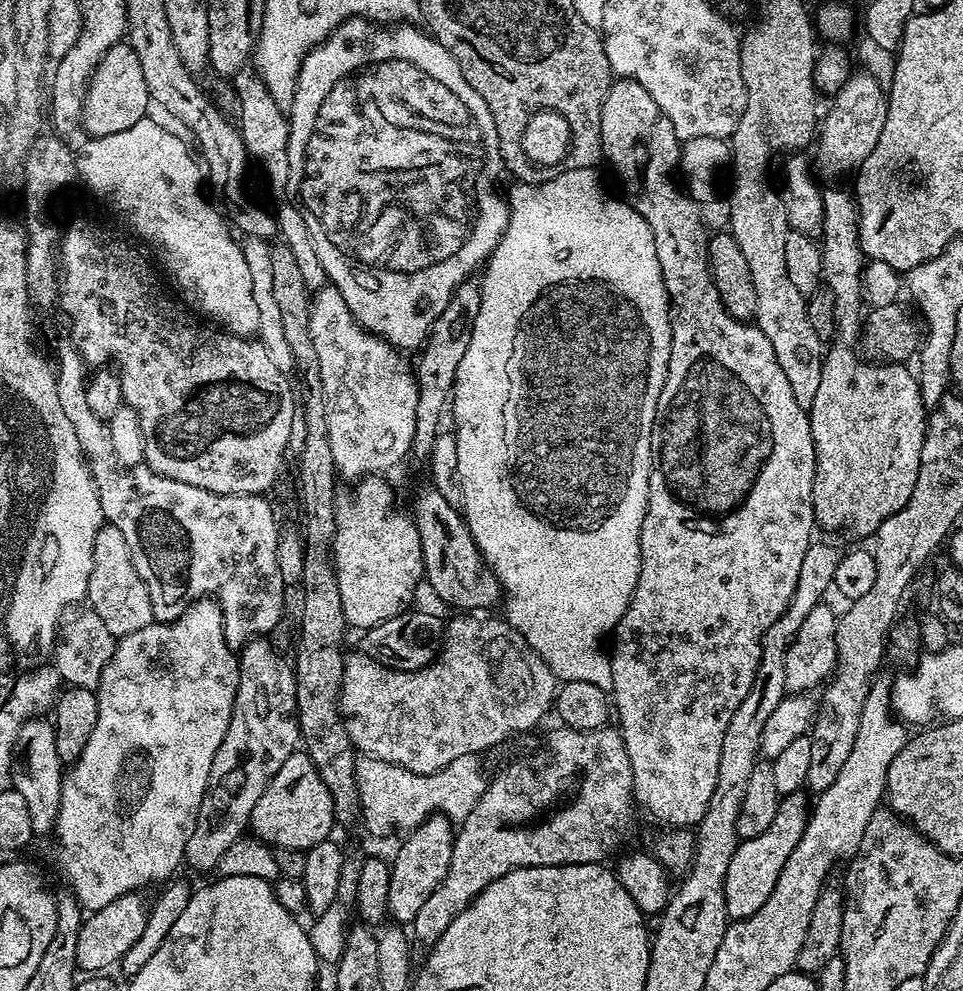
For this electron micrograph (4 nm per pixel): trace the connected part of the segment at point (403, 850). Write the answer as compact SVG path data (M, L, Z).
M435 814L421 822L417 828L407 833L400 844L400 849L396 852L396 857L391 857L390 867L390 898L388 899L388 916L391 917L397 925L408 926L414 918L418 918L418 910L422 910L426 898L434 894L434 890L446 878L446 870L450 870L450 854L452 853L452 842L454 839L454 828L443 815Z

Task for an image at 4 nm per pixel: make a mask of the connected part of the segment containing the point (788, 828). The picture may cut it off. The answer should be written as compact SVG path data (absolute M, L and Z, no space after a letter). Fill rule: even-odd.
M803 789L787 792L779 799L776 815L768 829L759 836L741 839L737 843L734 855L730 858L729 869L726 870L726 883L723 886L729 919L741 920L749 917L766 904L766 899L770 898L774 886L777 885L782 866L786 864L805 832L811 809L809 795Z

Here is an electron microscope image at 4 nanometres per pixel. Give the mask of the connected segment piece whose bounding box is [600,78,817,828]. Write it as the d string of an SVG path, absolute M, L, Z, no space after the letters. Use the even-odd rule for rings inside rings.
M623 78L613 79L606 94L606 102L602 102L600 146L603 159L609 160L616 167L616 176L624 187L623 195L626 202L644 219L646 226L650 226L654 234L654 250L658 254L662 278L668 291L672 318L668 373L662 386L662 394L658 398L652 427L652 469L648 512L644 515L640 535L640 577L630 606L617 622L616 631L610 640L610 696L614 701L614 716L620 719L618 727L624 738L626 754L630 754L632 794L635 803L639 807L641 804L658 823L664 824L660 826L692 828L700 823L702 814L706 814L706 806L710 806L710 794L714 794L714 786L718 782L722 738L726 734L726 726L730 726L730 718L734 718L734 710L738 710L742 698L750 694L750 686L754 682L754 674L760 661L762 638L766 630L770 630L770 626L778 622L790 598L794 598L794 586L798 586L802 558L806 558L806 550L814 543L812 528L815 529L817 523L812 509L812 483L816 473L816 443L812 437L809 413L802 406L798 406L794 393L790 391L790 381L786 374L782 374L782 366L778 366L778 357L774 354L774 346L770 346L770 338L766 338L766 334L762 334L762 330L756 327L755 323L735 320L726 310L726 306L722 306L722 298L714 286L714 278L708 265L710 232L709 229L704 229L701 205L697 204L687 191L682 190L677 180L682 142L674 134L670 118L666 118L666 114L658 110L658 102L654 102L654 98L650 98L650 94L646 94L645 88L638 86L638 82Z

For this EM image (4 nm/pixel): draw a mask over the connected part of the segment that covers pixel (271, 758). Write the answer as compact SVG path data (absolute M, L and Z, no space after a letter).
M268 638L249 640L238 652L240 677L230 726L226 738L222 738L222 746L218 746L218 754L214 754L214 766L210 766L208 779L212 786L228 784L232 797L217 820L201 819L194 834L190 834L190 842L186 842L184 864L196 872L212 872L226 850L249 831L258 798L262 798L266 786L270 786L270 778L278 774L282 762L286 762L301 743L300 715L296 713L296 674L293 665L289 661L287 664L272 649L270 641Z

